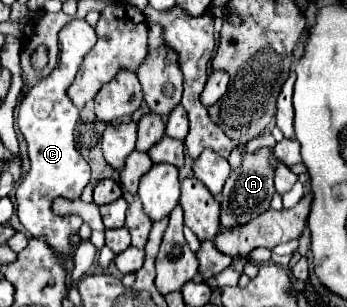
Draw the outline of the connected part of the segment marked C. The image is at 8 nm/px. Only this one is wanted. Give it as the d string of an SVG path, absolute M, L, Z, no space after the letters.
M74 18L68 22L60 34L60 56L58 66L42 78L36 86L30 88L30 92L22 98L18 108L18 128L28 142L28 156L30 156L30 170L20 180L16 190L16 214L22 222L22 226L34 236L46 238L46 244L56 252L56 256L62 260L66 270L74 268L74 252L78 244L72 242L72 236L80 232L82 218L80 216L58 216L52 212L52 202L56 198L68 198L78 200L90 182L90 166L80 156L80 152L74 146L74 126L79 118L79 110L66 96L68 86L72 84L82 58L88 54L88 50L96 44L94 28L86 20Z

